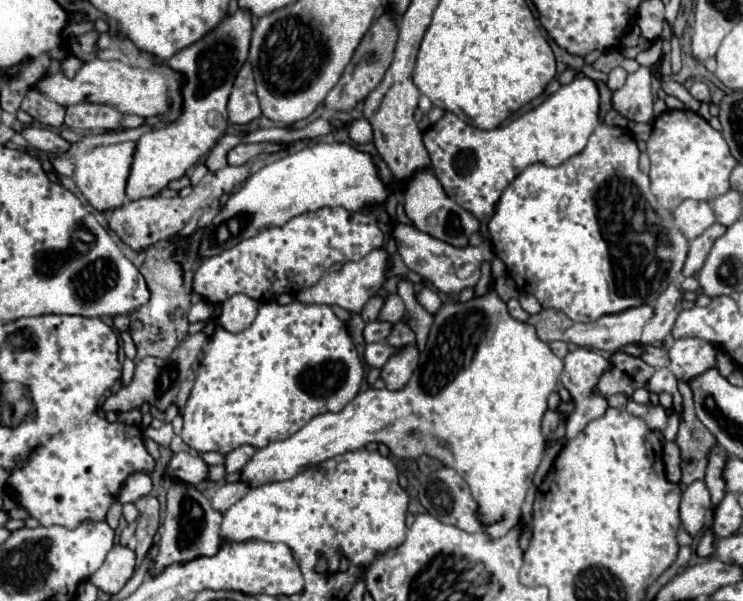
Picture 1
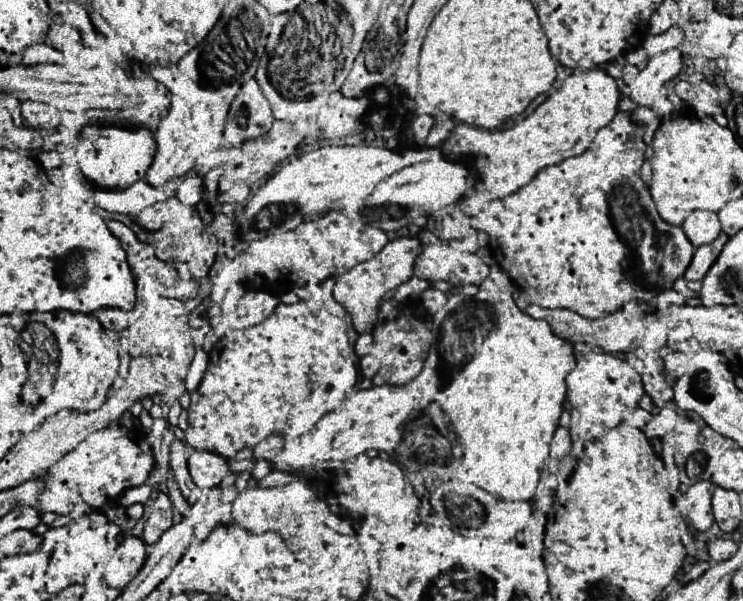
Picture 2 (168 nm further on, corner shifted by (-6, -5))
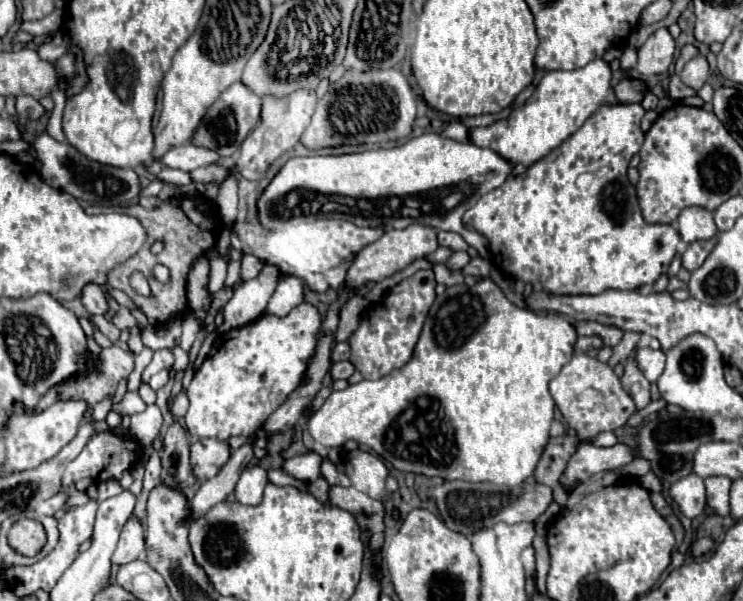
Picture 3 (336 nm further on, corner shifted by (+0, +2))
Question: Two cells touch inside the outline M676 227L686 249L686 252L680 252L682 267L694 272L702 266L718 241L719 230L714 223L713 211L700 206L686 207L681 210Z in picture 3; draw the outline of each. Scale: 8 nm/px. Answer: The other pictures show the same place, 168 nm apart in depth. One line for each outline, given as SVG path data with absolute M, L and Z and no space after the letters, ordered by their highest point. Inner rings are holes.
M690 206L681 210L676 227L684 245L696 240L710 240L719 234L714 223L713 211L705 210L700 206Z
M714 236L710 240L696 240L696 242L691 242L691 244L685 244L686 252L683 250L680 252L682 267L690 273L700 268L706 257L712 252L712 249L716 247L717 241L718 236Z

